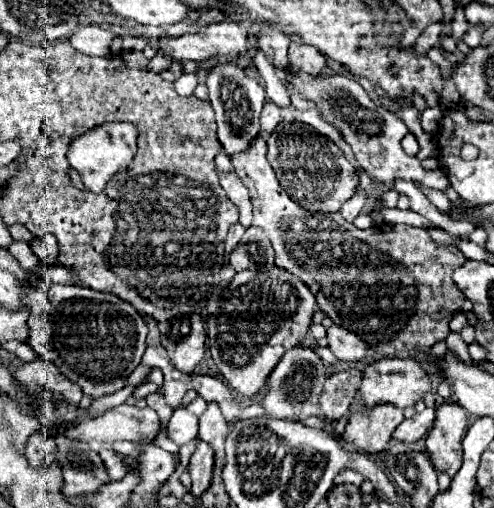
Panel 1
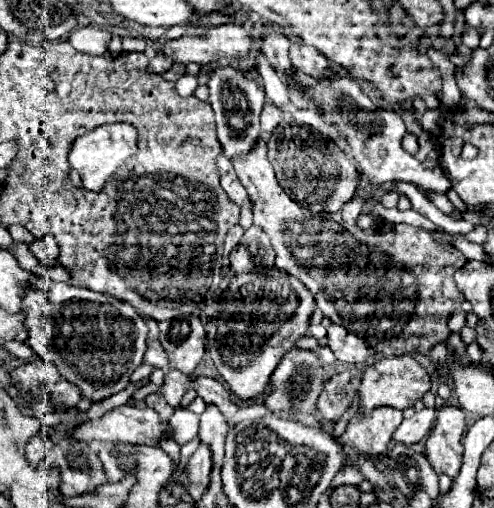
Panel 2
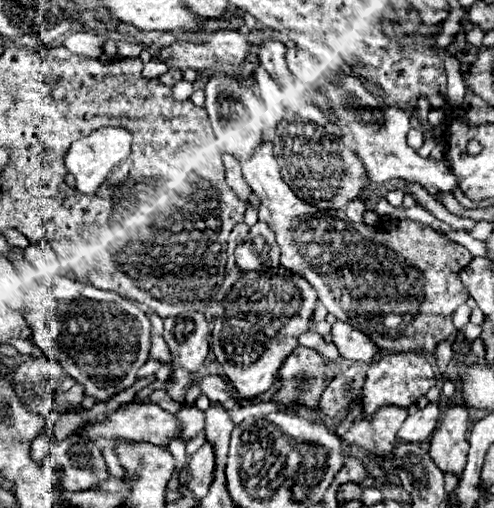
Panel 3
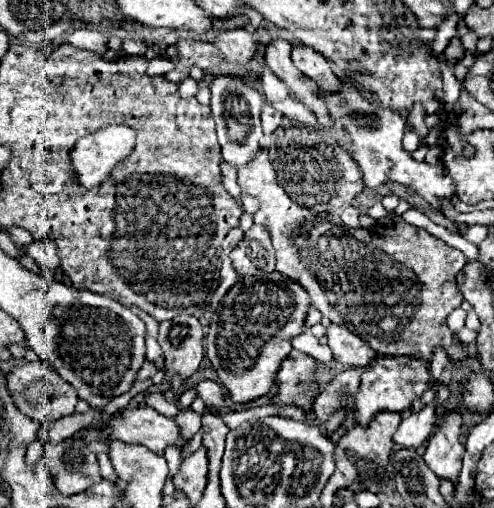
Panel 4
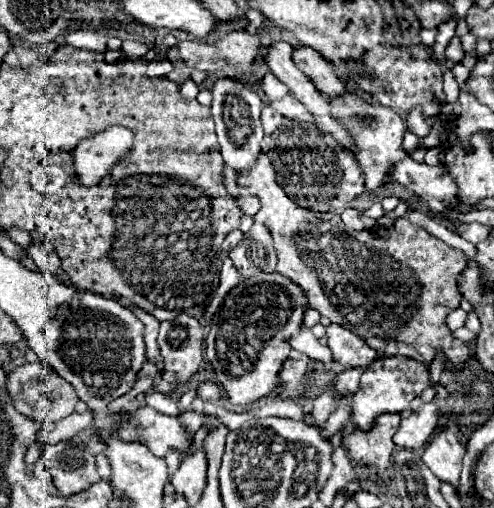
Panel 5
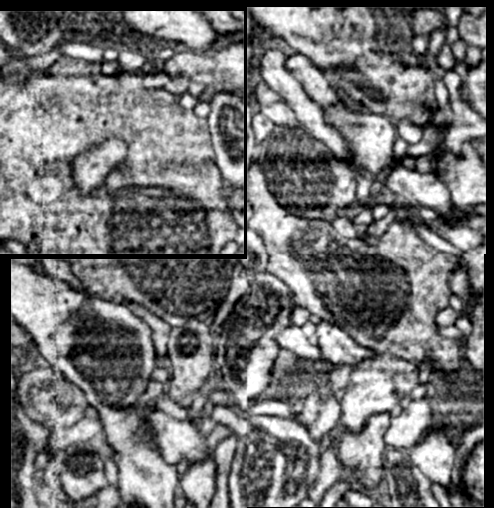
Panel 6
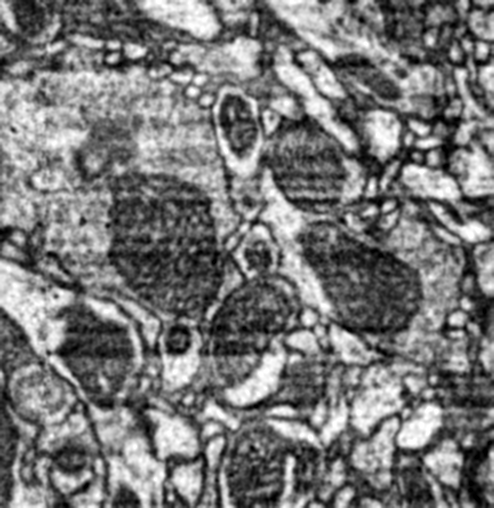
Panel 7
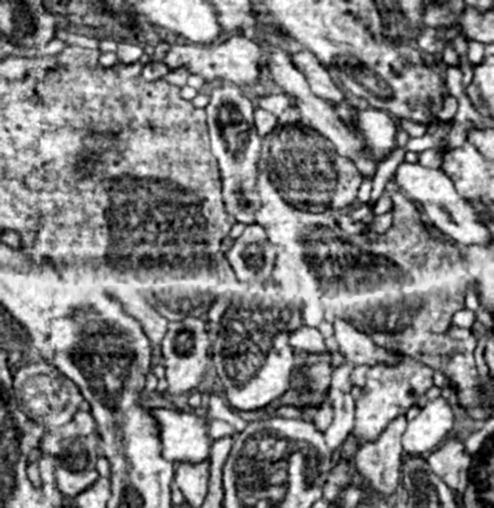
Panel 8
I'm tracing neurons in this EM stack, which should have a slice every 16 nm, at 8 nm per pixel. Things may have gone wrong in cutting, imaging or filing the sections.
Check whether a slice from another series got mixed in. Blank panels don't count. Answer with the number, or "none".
none

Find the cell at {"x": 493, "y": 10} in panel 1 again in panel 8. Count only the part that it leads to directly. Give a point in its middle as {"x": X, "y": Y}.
{"x": 484, "y": 28}

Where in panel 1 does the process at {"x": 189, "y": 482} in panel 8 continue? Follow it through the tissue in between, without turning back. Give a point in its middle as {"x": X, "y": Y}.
{"x": 200, "y": 466}

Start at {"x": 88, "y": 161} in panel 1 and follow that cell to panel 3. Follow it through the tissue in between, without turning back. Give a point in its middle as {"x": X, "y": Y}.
{"x": 91, "y": 161}

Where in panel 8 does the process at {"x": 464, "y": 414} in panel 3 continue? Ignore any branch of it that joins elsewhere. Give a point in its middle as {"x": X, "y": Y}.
{"x": 451, "y": 465}

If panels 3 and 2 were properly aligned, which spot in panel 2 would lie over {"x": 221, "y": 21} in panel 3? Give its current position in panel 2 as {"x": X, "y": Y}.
{"x": 226, "y": 17}

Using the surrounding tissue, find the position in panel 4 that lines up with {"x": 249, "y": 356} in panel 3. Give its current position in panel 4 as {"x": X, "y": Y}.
{"x": 244, "y": 360}

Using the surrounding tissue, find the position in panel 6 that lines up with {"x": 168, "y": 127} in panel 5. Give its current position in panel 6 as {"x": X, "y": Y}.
{"x": 165, "y": 138}

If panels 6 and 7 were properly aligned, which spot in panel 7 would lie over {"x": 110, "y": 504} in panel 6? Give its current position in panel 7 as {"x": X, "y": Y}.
{"x": 100, "y": 499}

